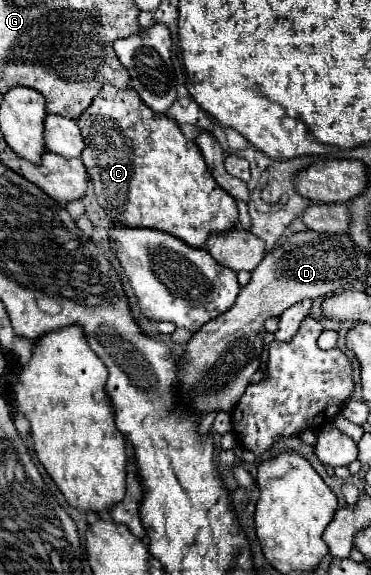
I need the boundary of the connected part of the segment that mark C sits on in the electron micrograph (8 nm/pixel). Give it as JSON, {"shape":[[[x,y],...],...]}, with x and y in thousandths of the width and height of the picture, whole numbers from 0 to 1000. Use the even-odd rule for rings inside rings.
{"shape":[[[296,146],[275,150],[243,188],[205,212],[232,240],[232,261],[216,275],[237,292],[264,355],[307,383],[307,390],[329,390],[340,397],[437,400],[518,431],[544,431],[571,403],[609,403],[615,397],[631,397],[642,383],[636,348],[582,320],[534,254],[485,230],[474,212],[404,191],[361,153],[318,157]]]}

